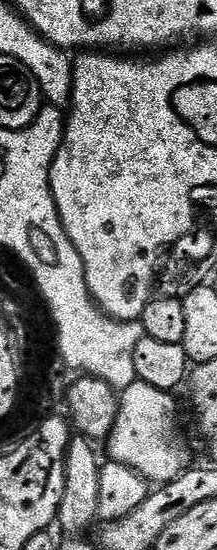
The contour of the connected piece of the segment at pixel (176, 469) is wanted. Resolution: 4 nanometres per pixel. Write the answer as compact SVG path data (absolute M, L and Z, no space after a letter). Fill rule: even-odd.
M135 380L132 386L121 389L115 425L108 437L109 459L139 472L147 482L161 486L191 467L190 448L178 421L178 404L174 392L165 392L156 386L148 386L143 380Z

